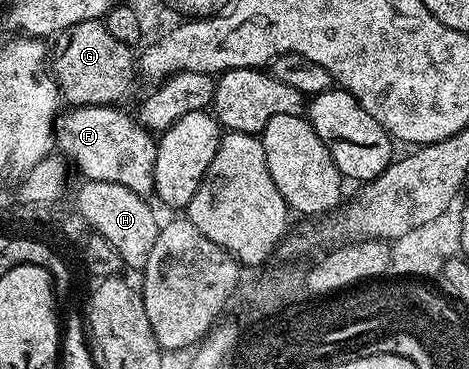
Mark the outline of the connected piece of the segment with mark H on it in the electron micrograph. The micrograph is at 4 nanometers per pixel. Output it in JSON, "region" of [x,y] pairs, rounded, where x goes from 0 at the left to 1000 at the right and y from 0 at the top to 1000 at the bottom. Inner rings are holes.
{"region":[[[190,485],[173,499],[171,520],[162,528],[160,569],[203,634],[226,642],[226,653],[252,675],[267,726],[305,729],[311,707],[320,707],[328,653],[337,653],[345,612],[343,596],[333,596],[333,583],[316,553],[318,542],[269,512],[269,501],[243,501],[235,491]]]}

